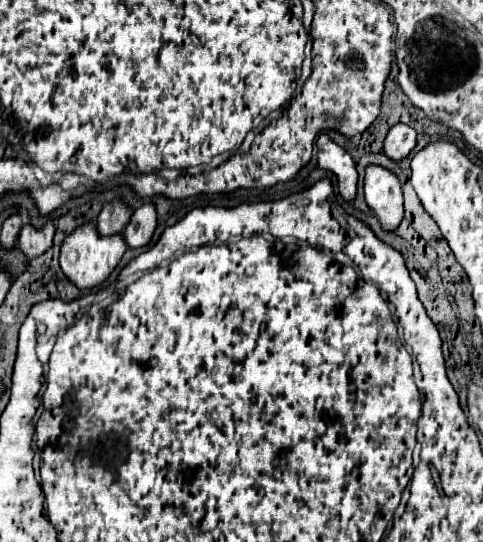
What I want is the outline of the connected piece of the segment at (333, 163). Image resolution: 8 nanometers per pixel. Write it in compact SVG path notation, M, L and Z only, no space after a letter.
M323 132L317 138L317 158L321 168L337 176L339 194L351 202L357 194L357 170L351 154L343 146L333 142L329 134Z

